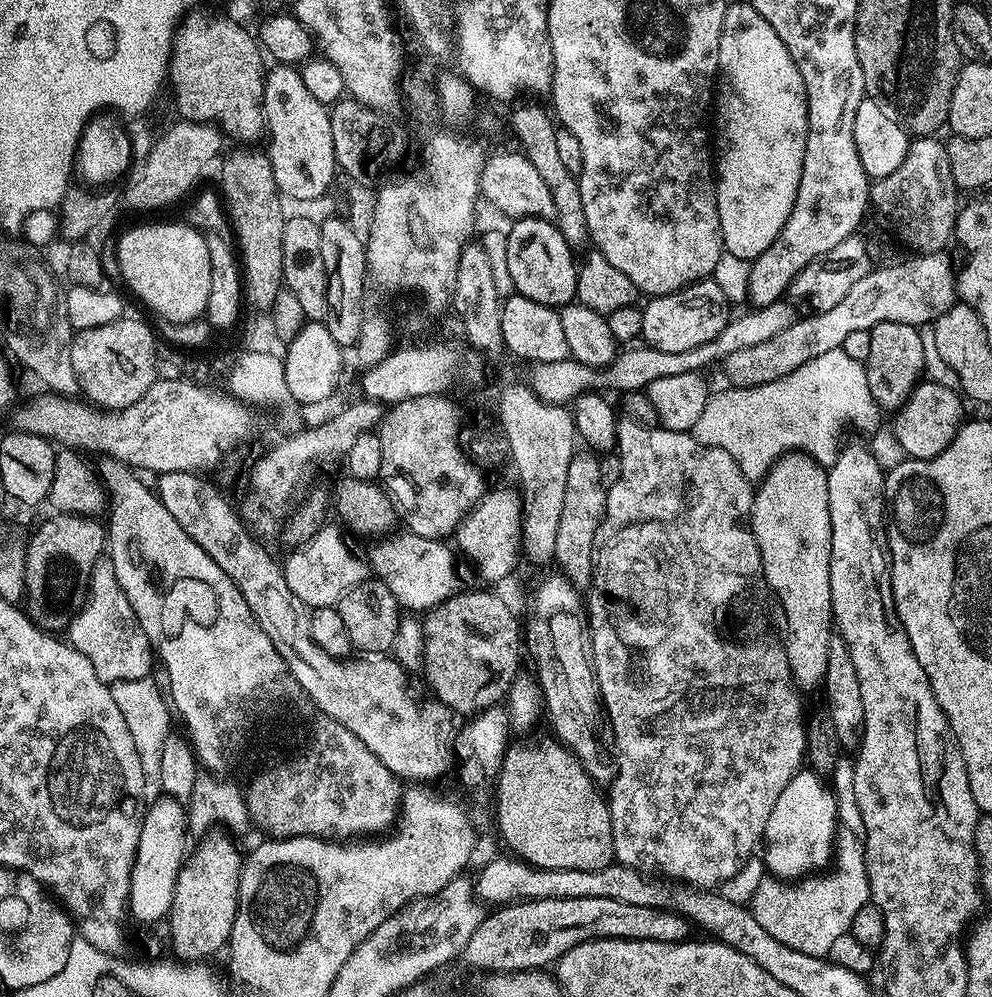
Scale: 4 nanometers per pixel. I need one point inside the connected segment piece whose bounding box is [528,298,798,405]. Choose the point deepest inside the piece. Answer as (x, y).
(560, 382)

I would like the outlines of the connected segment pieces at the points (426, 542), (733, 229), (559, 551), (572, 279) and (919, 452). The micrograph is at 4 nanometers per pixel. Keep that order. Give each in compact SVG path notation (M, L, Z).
M407 530L401 533L401 536L392 534L377 543L380 545L370 555L370 568L375 579L381 580L390 594L394 594L401 609L424 614L461 591L460 576L456 573L457 553L451 547L448 549L443 539L422 538Z
M750 2L729 3L726 18L722 18L718 62L729 94L740 103L740 112L728 112L724 116L724 153L721 156L719 153L714 164L720 233L725 253L751 262L774 242L796 201L808 141L808 99L804 79L790 50L786 50L774 26L770 26Z
M580 450L573 455L566 470L566 498L562 498L562 518L558 522L558 539L554 542L555 567L560 567L557 569L563 576L580 590L584 590L587 584L589 587L594 580L596 535L604 520L604 507L608 497L600 460L599 455L588 450Z
M525 216L517 219L512 229L506 232L506 270L510 270L513 289L519 295L530 298L539 304L545 304L547 308L557 310L566 304L576 300L576 273L578 271L577 261L572 261L574 249L562 238L562 234L556 229L552 220L539 220L533 216Z
M921 382L910 394L908 401L895 413L896 440L908 451L905 453L911 459L932 460L940 452L944 452L956 437L956 431L965 419L965 401L955 387L950 387L952 386L947 383Z

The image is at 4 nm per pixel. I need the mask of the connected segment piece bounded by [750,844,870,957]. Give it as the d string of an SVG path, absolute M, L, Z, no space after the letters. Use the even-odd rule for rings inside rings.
M848 844L842 845L841 848L839 845L834 856L834 864L835 862L836 869L829 877L812 874L795 882L785 882L780 878L763 880L750 901L750 911L754 918L758 918L758 926L762 926L766 934L778 938L778 942L790 946L790 950L802 950L802 954L827 957L830 946L834 946L838 938L849 935L855 915L870 900L863 851L859 847L851 848Z

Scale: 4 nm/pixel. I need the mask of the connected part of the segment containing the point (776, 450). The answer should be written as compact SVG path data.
M843 346L826 353L828 353L828 360L824 360L824 354L811 357L804 365L798 366L793 373L786 374L777 381L749 388L728 386L725 392L713 391L706 402L706 410L702 410L698 422L694 422L691 431L693 438L700 444L726 450L726 454L730 454L730 458L738 462L744 477L753 482L762 481L771 471L773 464L781 456L793 450L809 454L825 469L832 468L836 457L842 451L840 435L845 431L846 425L836 424L836 420L824 420L824 428L820 428L820 376L832 376L832 356L845 356L849 353L849 349Z

